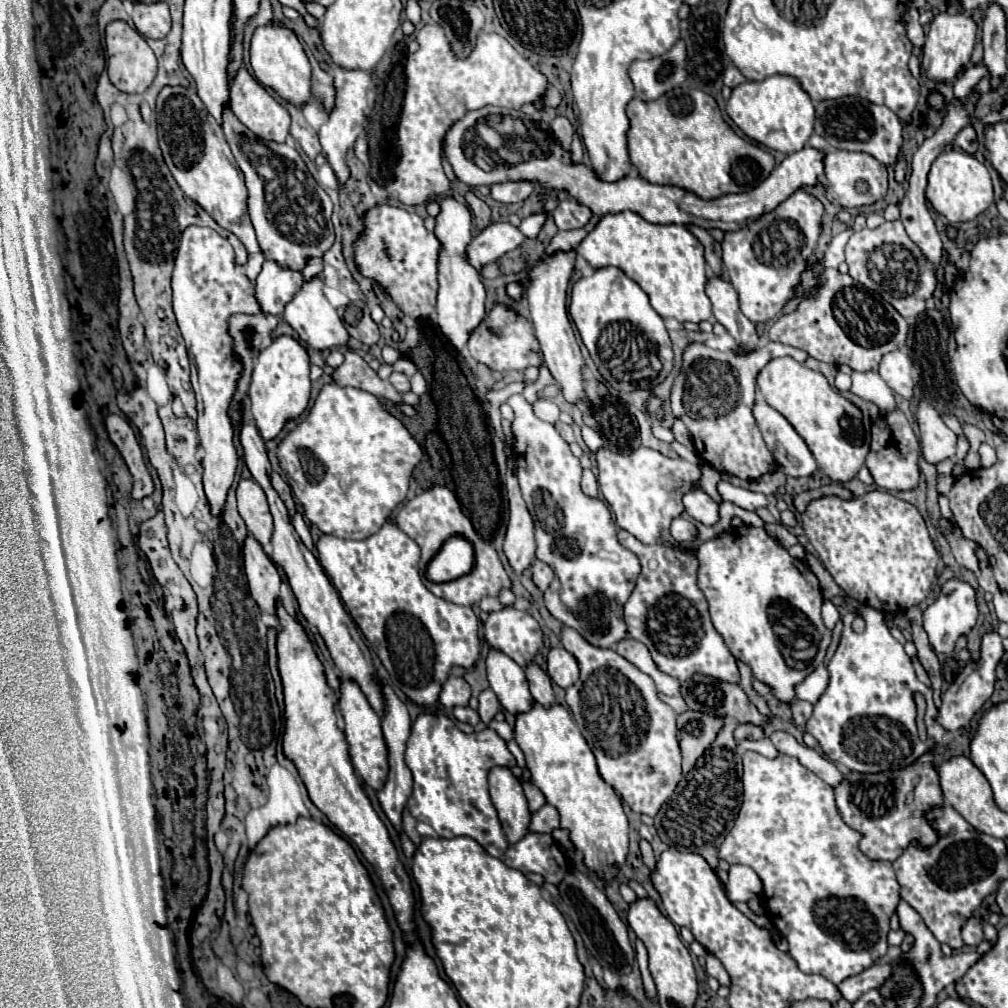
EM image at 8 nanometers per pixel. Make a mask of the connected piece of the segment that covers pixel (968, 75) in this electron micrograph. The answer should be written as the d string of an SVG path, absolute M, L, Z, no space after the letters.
M983 63L963 69L955 79L955 97L965 97L965 93L969 93L969 89L973 89L981 81L981 77L985 77L987 73L989 71Z

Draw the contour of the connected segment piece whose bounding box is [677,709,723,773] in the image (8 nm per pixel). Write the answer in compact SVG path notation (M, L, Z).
M687 709L677 717L677 727L677 737L683 753L683 773L687 773L703 755L703 751L715 741L717 733L723 727L723 719Z

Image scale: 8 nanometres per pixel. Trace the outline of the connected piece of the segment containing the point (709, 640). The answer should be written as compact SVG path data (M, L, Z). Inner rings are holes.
M623 529L617 531L617 539L641 561L641 575L623 607L629 635L647 645L653 661L663 673L669 673L679 681L689 679L693 673L705 673L721 681L739 681L735 657L723 637L715 631L705 595L697 587L697 555L693 551L681 551L679 545L645 545Z

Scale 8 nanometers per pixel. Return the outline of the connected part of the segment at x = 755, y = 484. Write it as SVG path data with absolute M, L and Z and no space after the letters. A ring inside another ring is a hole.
M773 471L773 473L767 473L763 475L761 479L757 481L741 481L739 477L727 477L727 481L731 481L733 485L739 485L739 487L747 487L751 491L761 491L761 493L775 493L777 487L785 485L785 475L781 471Z

